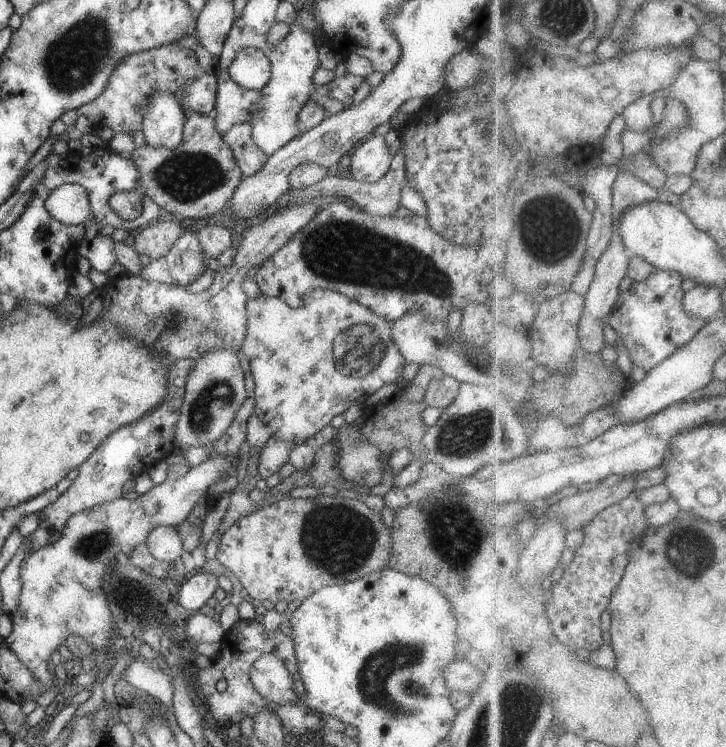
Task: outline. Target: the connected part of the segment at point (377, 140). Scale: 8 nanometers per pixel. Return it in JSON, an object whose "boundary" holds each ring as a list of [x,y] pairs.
{"boundary":[[[374,135],[352,152],[349,178],[365,183],[380,180],[388,172],[392,159],[384,137]]]}

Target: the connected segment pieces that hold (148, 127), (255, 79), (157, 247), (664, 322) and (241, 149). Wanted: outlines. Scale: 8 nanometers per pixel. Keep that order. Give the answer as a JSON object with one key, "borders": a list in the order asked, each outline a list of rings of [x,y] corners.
{"borders":[[[[172,93],[151,96],[144,111],[142,134],[155,149],[175,149],[183,141],[185,110]]],[[[247,46],[234,56],[227,71],[238,87],[258,90],[270,81],[271,62],[261,50]]],[[[177,221],[152,222],[136,236],[133,247],[140,256],[148,256],[152,260],[166,256],[172,245],[186,228]]],[[[659,270],[650,279],[634,282],[630,289],[624,291],[619,306],[609,316],[609,324],[626,341],[635,364],[648,374],[691,343],[708,324],[707,320],[688,312],[684,280],[685,276],[681,272]]],[[[237,124],[222,136],[224,142],[232,149],[244,178],[260,172],[269,156],[266,156],[266,153],[262,152],[255,143],[252,124]]]]}

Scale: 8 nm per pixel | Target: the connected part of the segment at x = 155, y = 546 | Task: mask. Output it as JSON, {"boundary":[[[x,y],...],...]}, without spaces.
{"boundary":[[[156,527],[145,538],[144,549],[154,558],[166,562],[174,562],[182,558],[183,540],[175,527]]]}

